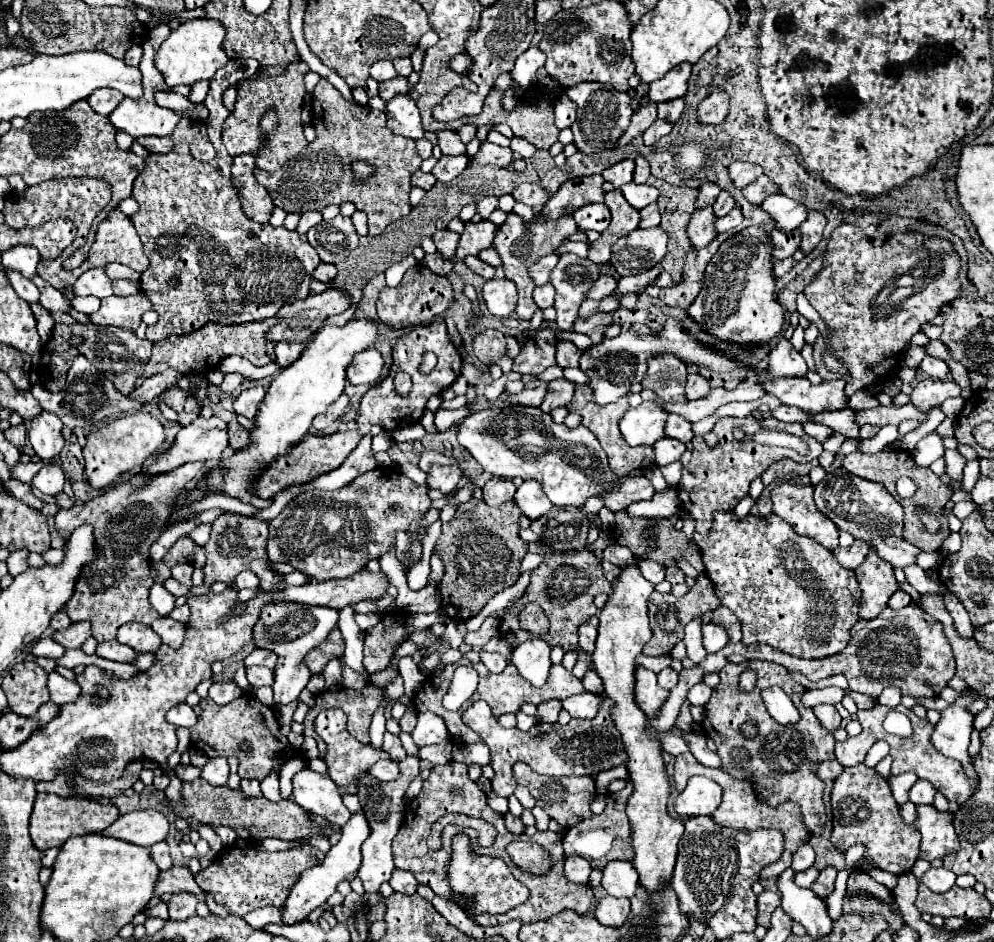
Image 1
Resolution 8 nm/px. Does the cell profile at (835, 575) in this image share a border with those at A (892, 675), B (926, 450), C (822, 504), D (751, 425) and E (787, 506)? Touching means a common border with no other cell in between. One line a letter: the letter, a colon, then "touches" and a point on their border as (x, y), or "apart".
A: touches (799, 656)
B: apart
C: apart
D: touches (713, 520)
E: touches (801, 535)

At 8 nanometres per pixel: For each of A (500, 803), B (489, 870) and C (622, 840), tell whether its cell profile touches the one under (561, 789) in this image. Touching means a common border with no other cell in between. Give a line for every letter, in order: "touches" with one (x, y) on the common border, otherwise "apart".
A: apart
B: apart
C: touches (580, 822)

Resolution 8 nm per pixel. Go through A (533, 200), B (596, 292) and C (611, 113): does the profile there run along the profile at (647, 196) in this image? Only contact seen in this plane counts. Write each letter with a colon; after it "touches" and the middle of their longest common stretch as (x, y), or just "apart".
A: apart
B: apart
C: apart

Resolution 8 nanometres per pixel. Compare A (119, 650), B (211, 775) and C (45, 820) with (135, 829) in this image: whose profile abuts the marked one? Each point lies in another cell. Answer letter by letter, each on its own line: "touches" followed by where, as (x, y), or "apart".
A: apart
B: apart
C: touches (109, 824)

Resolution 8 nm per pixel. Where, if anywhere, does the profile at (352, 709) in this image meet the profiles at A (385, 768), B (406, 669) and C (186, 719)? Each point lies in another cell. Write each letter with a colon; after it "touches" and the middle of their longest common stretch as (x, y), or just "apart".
A: apart
B: apart
C: apart

